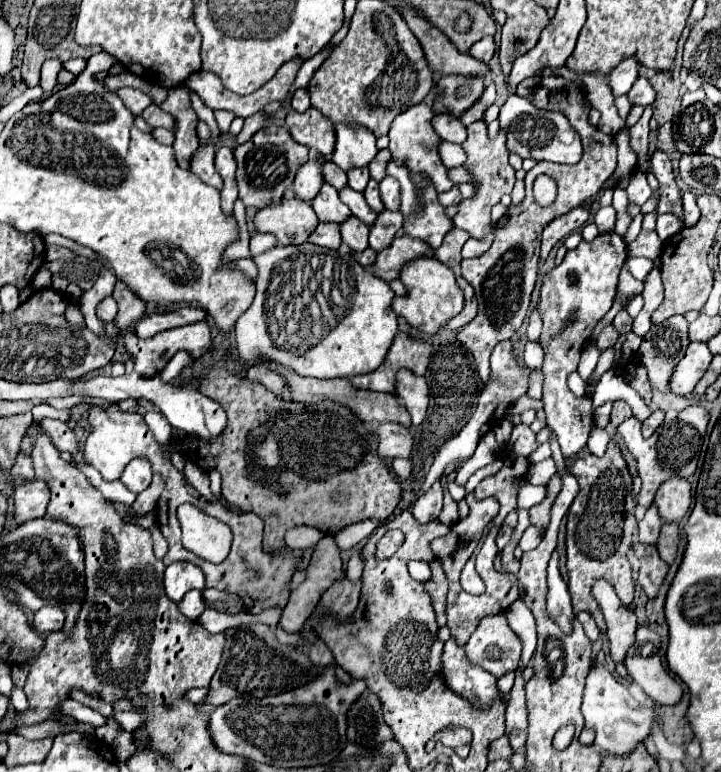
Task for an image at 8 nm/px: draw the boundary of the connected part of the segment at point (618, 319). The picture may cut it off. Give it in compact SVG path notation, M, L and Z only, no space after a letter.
M622 309L622 311L614 317L614 327L616 327L618 333L628 333L628 331L632 331L632 321L634 321L634 319L628 315L628 311Z

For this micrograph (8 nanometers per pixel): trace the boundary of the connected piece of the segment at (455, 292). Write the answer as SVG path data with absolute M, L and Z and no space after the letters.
M418 259L416 263L410 263L408 267L404 267L400 279L408 287L408 297L396 297L392 309L396 311L396 315L402 315L412 327L426 335L436 335L438 329L444 327L452 317L456 317L464 307L464 293L460 291L454 273L438 259Z

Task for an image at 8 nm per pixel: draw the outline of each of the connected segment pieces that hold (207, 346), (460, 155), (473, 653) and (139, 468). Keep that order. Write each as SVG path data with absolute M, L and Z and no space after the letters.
M206 319L200 321L200 323L190 323L190 325L182 325L182 327L176 327L176 329L162 331L162 333L154 335L152 339L138 339L134 333L126 333L122 337L122 341L124 341L128 353L132 353L136 357L134 369L138 373L142 373L142 375L148 375L148 377L158 375L166 367L166 363L172 359L172 355L176 351L180 351L180 349L188 349L192 353L192 357L200 357L200 355L204 355L204 353L214 349L212 337L210 337L210 327L208 327Z
M448 141L440 143L440 157L446 167L460 167L466 161L466 153L464 153L462 145L454 145Z
M500 613L480 621L466 643L466 651L472 663L482 665L486 671L500 677L508 671L516 671L522 641L510 629L504 613Z
M134 459L132 463L128 463L128 467L124 469L120 481L132 491L132 493L140 493L144 491L150 483L152 483L152 467L148 467L146 459Z

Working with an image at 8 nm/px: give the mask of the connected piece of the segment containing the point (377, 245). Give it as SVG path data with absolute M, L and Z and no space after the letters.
M382 211L376 223L370 227L370 247L374 251L384 251L402 229L404 217L400 211Z

